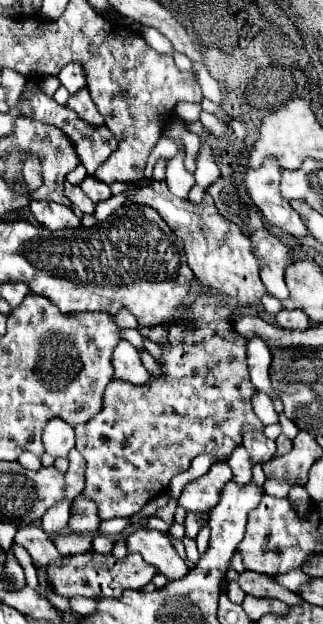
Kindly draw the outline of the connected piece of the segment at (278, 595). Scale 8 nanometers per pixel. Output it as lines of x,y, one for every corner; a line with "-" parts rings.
231,566
227,571
226,578
228,581
235,581
247,595
255,595
255,597
271,597
271,599
279,599
287,605
297,605
301,603
301,597
281,585
277,585
271,577
267,575
259,575
253,571
243,571
239,575

